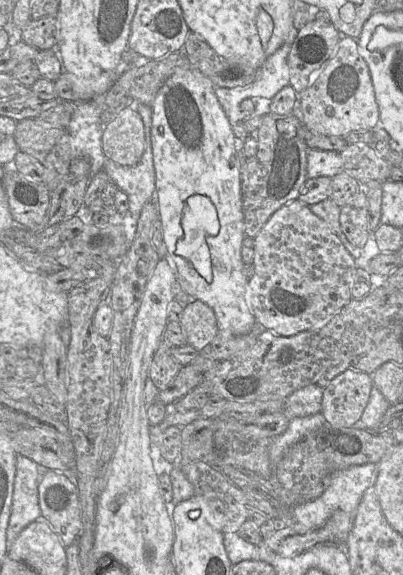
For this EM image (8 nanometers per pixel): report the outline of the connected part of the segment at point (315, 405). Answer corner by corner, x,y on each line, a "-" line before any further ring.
311,384
294,391
284,401
283,412
290,419
317,414
322,410
323,389

